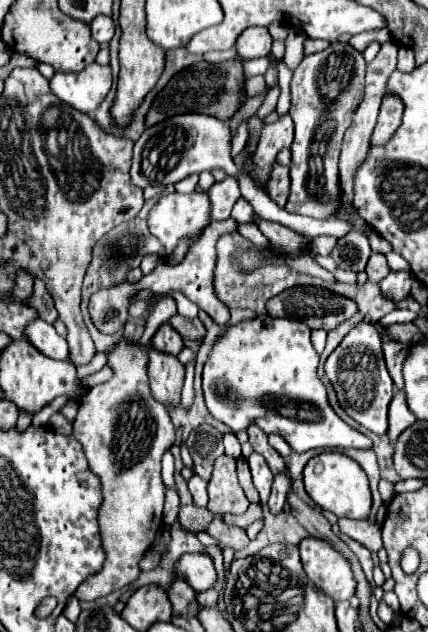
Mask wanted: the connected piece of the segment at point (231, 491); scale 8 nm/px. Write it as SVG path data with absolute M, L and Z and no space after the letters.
M221 455L215 461L213 475L209 481L209 505L207 507L217 515L217 519L213 519L207 533L221 539L221 549L225 549L225 547L237 549L237 545L231 545L229 537L223 537L221 515L223 513L245 513L249 507L249 501L237 481L235 463L237 461L233 457Z

